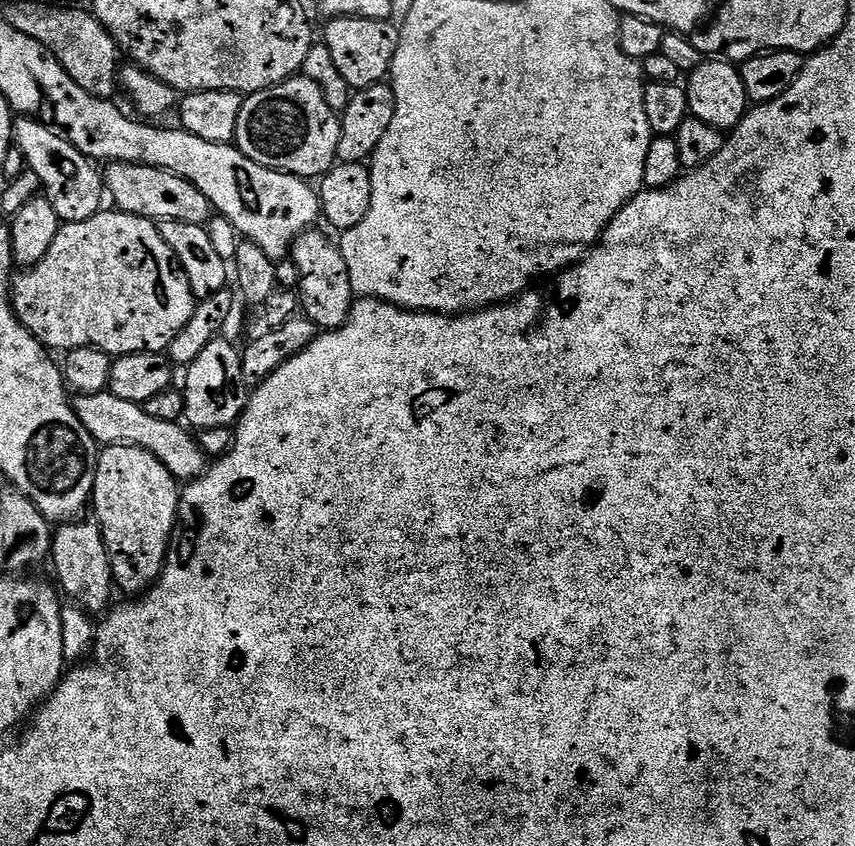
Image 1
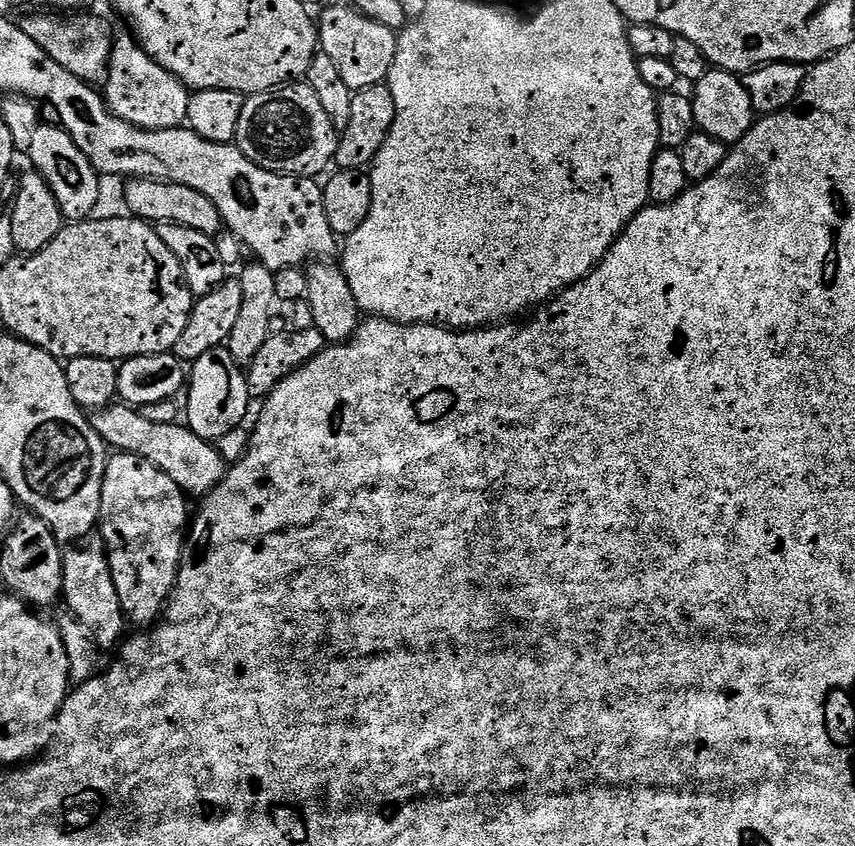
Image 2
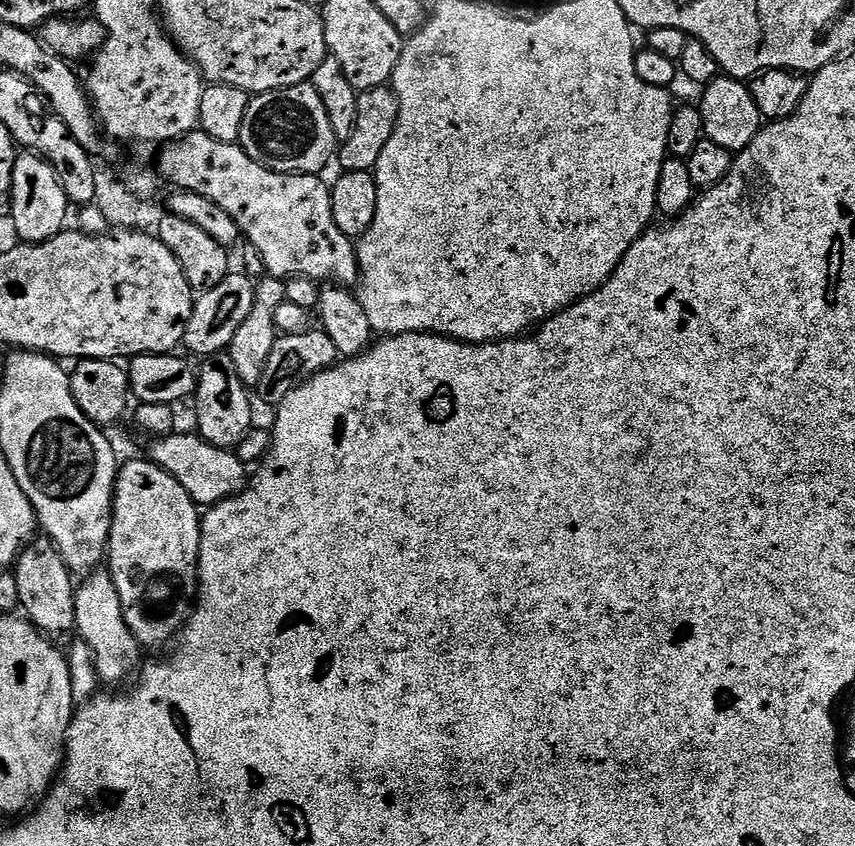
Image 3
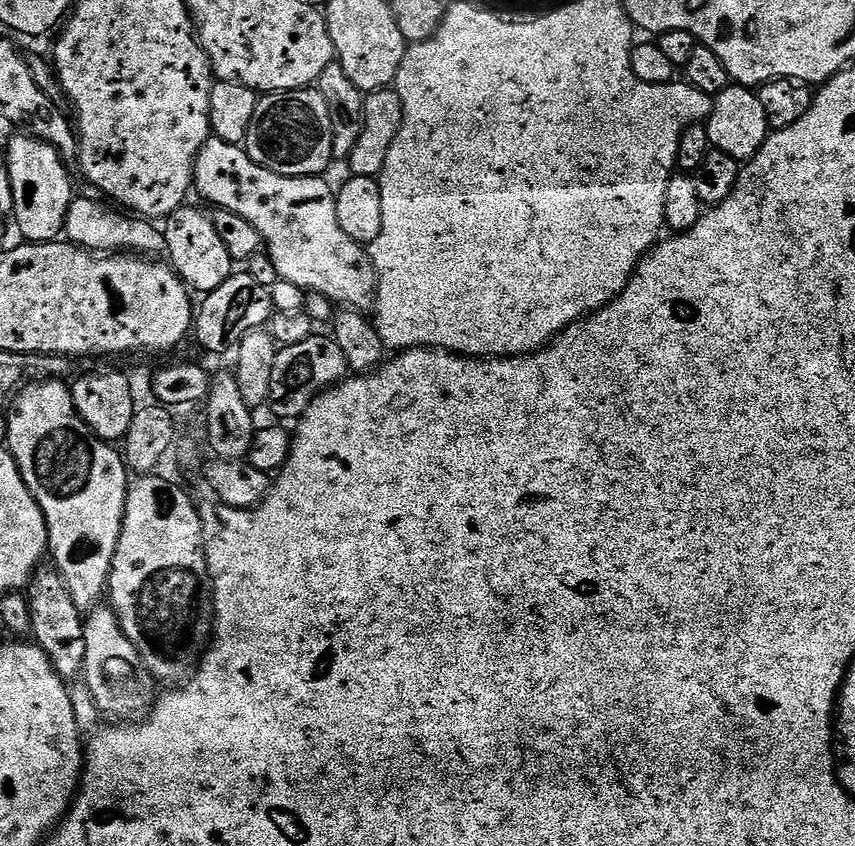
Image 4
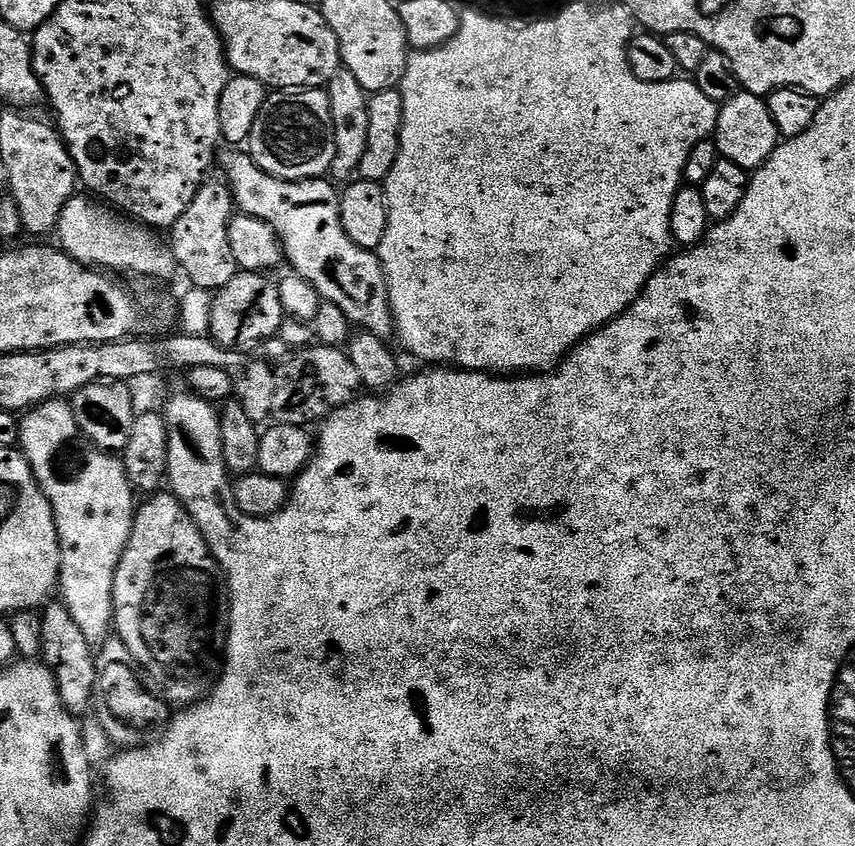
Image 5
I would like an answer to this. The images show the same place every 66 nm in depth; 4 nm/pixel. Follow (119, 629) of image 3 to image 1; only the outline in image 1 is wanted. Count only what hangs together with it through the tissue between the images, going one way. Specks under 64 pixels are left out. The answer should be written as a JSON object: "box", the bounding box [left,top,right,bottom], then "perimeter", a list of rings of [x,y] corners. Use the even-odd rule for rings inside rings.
{"box":[51,518,114,614],"perimeter":[[[77,518],[64,522],[55,529],[52,538],[51,563],[56,563],[56,576],[60,579],[59,587],[64,587],[63,595],[75,602],[89,614],[107,613],[113,603],[114,581],[112,567],[106,550],[106,542],[99,524],[95,519]],[[112,600],[112,601],[111,601]],[[109,603],[109,604],[108,604]]]}

